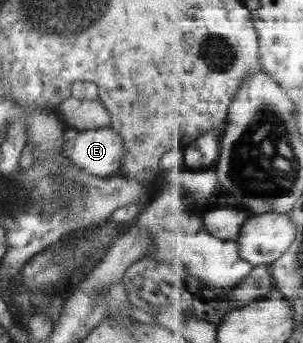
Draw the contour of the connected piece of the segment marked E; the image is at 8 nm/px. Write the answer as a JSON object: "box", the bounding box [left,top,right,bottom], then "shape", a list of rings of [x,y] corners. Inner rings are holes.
{"box":[62,126,123,177],"shape":[[[111,126],[78,132],[62,146],[72,164],[94,176],[110,177],[120,171],[123,140]]]}

